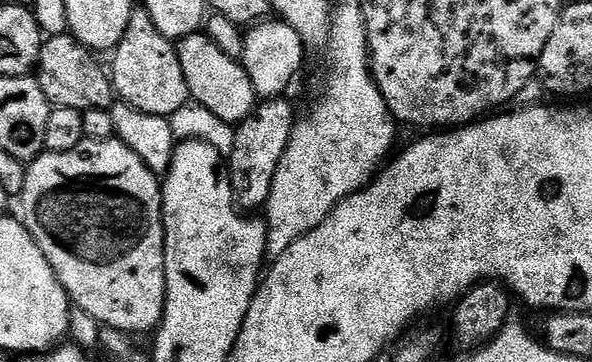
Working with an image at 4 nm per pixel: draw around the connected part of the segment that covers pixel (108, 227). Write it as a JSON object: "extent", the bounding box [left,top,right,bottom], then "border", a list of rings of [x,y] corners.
{"extent":[21,137,167,333],"border":[[[116,137],[105,141],[84,139],[81,145],[77,145],[77,149],[69,149],[69,153],[53,153],[52,151],[44,150],[42,155],[30,160],[21,202],[23,202],[21,222],[29,229],[33,241],[37,241],[37,245],[41,245],[41,253],[45,253],[49,265],[55,270],[56,277],[67,290],[67,297],[74,306],[85,309],[85,313],[92,315],[100,325],[112,326],[113,329],[123,330],[128,333],[136,333],[135,331],[148,331],[148,333],[151,333],[158,328],[159,323],[163,319],[165,293],[167,292],[163,189],[160,176],[147,168],[145,161],[129,145]]]}

